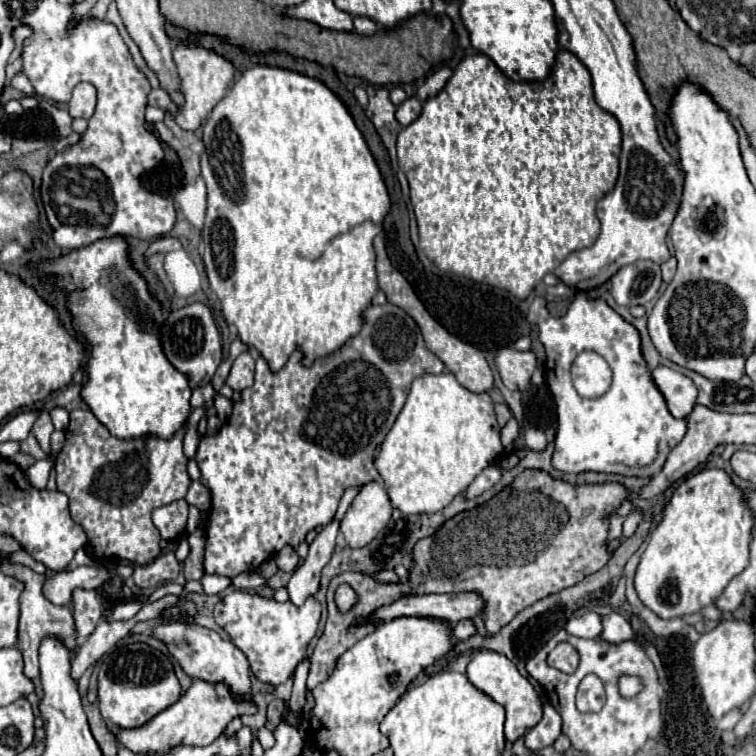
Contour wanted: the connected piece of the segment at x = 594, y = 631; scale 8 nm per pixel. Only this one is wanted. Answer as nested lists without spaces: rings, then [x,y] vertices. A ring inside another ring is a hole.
[[[594,612],[582,614],[578,618],[572,618],[566,626],[568,634],[578,636],[578,638],[598,638],[602,632],[602,618]]]

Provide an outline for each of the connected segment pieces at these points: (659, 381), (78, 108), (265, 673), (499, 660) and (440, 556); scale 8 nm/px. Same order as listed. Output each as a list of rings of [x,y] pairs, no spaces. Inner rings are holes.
[[[658,366],[652,372],[652,382],[654,386],[662,392],[668,410],[674,418],[686,418],[692,408],[696,406],[696,396],[698,390],[694,382],[690,382],[688,376],[668,368],[668,366]]]
[[[82,82],[74,88],[72,100],[68,102],[68,112],[72,118],[90,118],[96,108],[96,88],[88,82]]]
[[[234,590],[222,596],[222,600],[216,604],[214,620],[244,652],[256,678],[270,686],[278,686],[286,682],[294,674],[296,666],[304,660],[306,648],[318,630],[320,610],[320,602],[312,596],[298,608],[292,602],[280,604],[272,598]]]
[[[478,650],[466,668],[466,676],[478,690],[482,690],[492,700],[496,700],[498,704],[504,706],[504,710],[506,710],[504,734],[506,734],[508,742],[516,742],[518,738],[522,738],[530,728],[534,728],[540,722],[542,704],[540,704],[540,698],[538,698],[534,686],[528,682],[528,678],[524,678],[518,672],[514,662],[508,660],[504,654],[498,654],[494,650]]]
[[[526,470],[522,472],[508,488],[504,488],[500,494],[496,494],[490,502],[470,510],[460,512],[452,520],[448,520],[434,536],[424,538],[414,548],[414,560],[416,566],[410,572],[408,582],[400,584],[380,584],[372,578],[366,578],[364,574],[350,574],[344,572],[336,576],[328,586],[328,622],[324,628],[324,634],[320,636],[314,654],[310,658],[310,674],[308,674],[308,690],[314,690],[320,682],[324,682],[334,666],[340,654],[344,654],[354,642],[370,634],[376,626],[364,624],[354,626],[354,620],[362,614],[370,614],[370,610],[376,610],[378,606],[384,606],[386,602],[394,602],[394,598],[406,596],[406,594],[460,594],[460,592],[474,592],[484,600],[484,608],[480,612],[480,618],[486,624],[486,630],[490,634],[498,634],[502,626],[506,626],[518,612],[532,606],[534,602],[560,592],[568,586],[574,586],[582,582],[588,574],[598,572],[608,560],[610,554],[606,552],[606,532],[608,532],[608,518],[610,512],[614,512],[622,502],[626,500],[626,490],[622,484],[582,484],[582,486],[570,486],[562,480],[552,478],[546,472],[540,470]],[[538,502],[540,502],[540,534],[538,534]],[[340,584],[350,584],[358,596],[358,602],[346,612],[340,614],[334,602],[334,592]]]

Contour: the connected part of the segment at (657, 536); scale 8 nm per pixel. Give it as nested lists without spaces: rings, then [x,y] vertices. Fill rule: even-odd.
[[[702,470],[688,476],[676,488],[672,500],[664,508],[662,522],[650,534],[650,542],[640,558],[634,588],[644,606],[648,606],[660,618],[678,618],[694,614],[712,604],[728,582],[748,566],[748,546],[752,538],[754,516],[742,502],[742,492],[730,480],[724,470]]]

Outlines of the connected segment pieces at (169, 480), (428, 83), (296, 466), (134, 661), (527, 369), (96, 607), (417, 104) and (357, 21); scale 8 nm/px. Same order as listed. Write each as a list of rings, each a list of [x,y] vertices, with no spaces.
[[[90,410],[70,412],[70,426],[66,430],[66,442],[56,456],[56,484],[58,492],[68,496],[68,508],[74,522],[78,522],[92,546],[94,554],[100,558],[124,558],[134,564],[148,564],[160,554],[160,534],[152,524],[152,510],[186,496],[190,486],[190,476],[186,472],[188,458],[182,452],[184,428],[170,440],[142,436],[136,440],[120,440],[108,432],[106,426]]]
[[[444,66],[444,68],[436,70],[436,72],[434,72],[434,74],[430,74],[423,85],[418,88],[416,96],[421,101],[425,101],[428,97],[436,96],[436,94],[444,88],[444,84],[448,82],[450,74],[452,74],[452,70],[450,70],[448,66]]]
[[[382,304],[382,306],[368,306],[364,312],[364,322],[360,332],[350,338],[342,348],[338,348],[336,352],[328,354],[326,358],[316,358],[312,362],[312,366],[304,366],[302,364],[302,352],[296,350],[290,360],[284,364],[284,368],[280,368],[278,372],[272,372],[268,362],[258,356],[256,358],[256,376],[254,376],[254,384],[246,390],[242,390],[242,400],[234,402],[234,410],[230,414],[230,418],[226,420],[226,424],[220,428],[218,434],[214,436],[204,436],[200,446],[198,446],[198,454],[196,454],[196,462],[200,466],[202,472],[202,484],[210,490],[212,494],[212,506],[208,510],[208,518],[206,518],[206,558],[204,558],[204,572],[206,574],[220,574],[226,578],[234,578],[242,572],[254,572],[264,560],[274,558],[284,544],[290,544],[294,548],[298,548],[300,542],[304,542],[306,534],[310,530],[314,530],[316,526],[326,526],[328,522],[334,520],[334,514],[338,510],[340,498],[346,492],[346,488],[352,486],[364,486],[368,482],[380,480],[378,470],[374,468],[374,454],[378,450],[378,446],[382,444],[382,440],[386,438],[388,430],[392,428],[392,424],[396,422],[396,416],[400,414],[404,402],[406,402],[406,394],[410,390],[410,384],[414,378],[424,376],[424,374],[440,374],[444,370],[444,364],[440,358],[436,358],[424,344],[422,334],[416,326],[416,322],[398,306],[394,304]]]
[[[148,644],[118,646],[102,658],[98,672],[98,702],[104,720],[118,728],[138,728],[166,710],[180,698],[180,682],[174,674],[172,662],[160,650]]]
[[[506,348],[498,352],[496,368],[506,388],[526,390],[530,386],[532,372],[536,370],[536,356],[534,352],[518,352],[514,348]]]
[[[82,590],[80,594],[72,594],[72,614],[76,636],[86,640],[102,620],[102,604],[96,590]]]
[[[412,96],[412,98],[406,98],[406,102],[398,106],[396,118],[402,126],[408,126],[410,122],[414,122],[420,116],[420,112],[422,112],[422,102],[416,96]]]
[[[354,18],[354,32],[360,34],[360,36],[370,36],[376,32],[376,24],[368,18]]]

